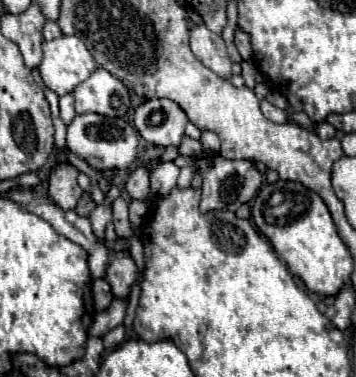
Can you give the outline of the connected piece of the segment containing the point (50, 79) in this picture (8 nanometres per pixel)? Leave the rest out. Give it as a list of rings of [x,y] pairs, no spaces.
[[[76,36],[42,42],[42,50],[44,58],[38,66],[42,82],[58,96],[72,92],[76,84],[84,82],[98,68],[84,42]]]

